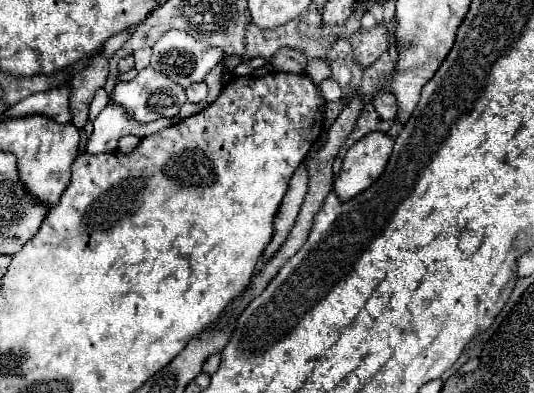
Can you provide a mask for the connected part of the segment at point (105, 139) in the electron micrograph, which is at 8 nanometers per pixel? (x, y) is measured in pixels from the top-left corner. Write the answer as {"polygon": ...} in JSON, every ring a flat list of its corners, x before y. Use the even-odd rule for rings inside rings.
{"polygon":[[107,104,101,114,95,118,95,128,93,134,87,140,87,154,103,154,103,152,115,152,117,150,117,142,121,136,125,134,135,134,139,138,145,138,161,128,171,126,175,120,171,118,159,118,155,122,149,124,137,124,131,118,127,118,127,114,123,114,125,110,121,110,117,104]]}

